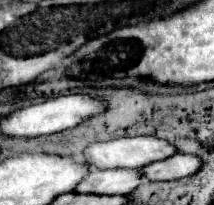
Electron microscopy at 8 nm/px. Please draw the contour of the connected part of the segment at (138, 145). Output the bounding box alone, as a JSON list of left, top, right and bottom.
[84,136,176,170]

